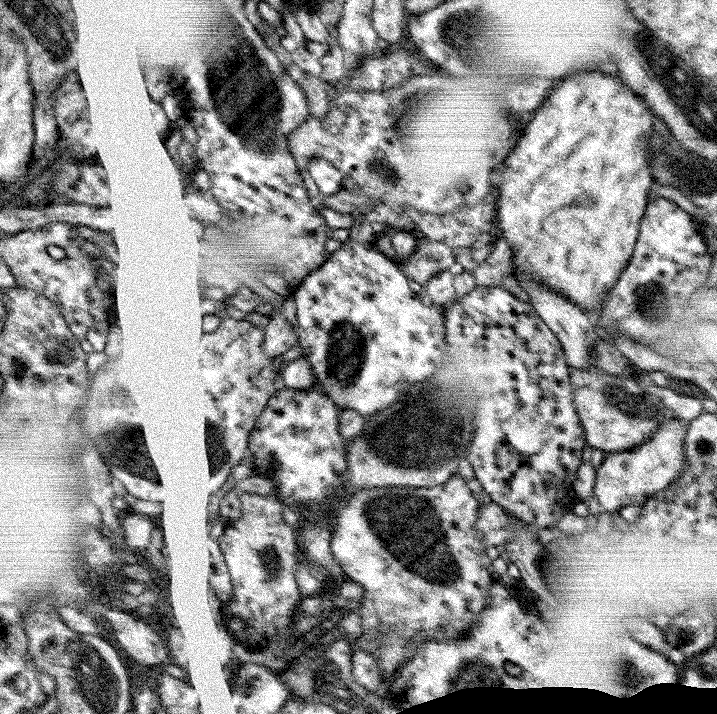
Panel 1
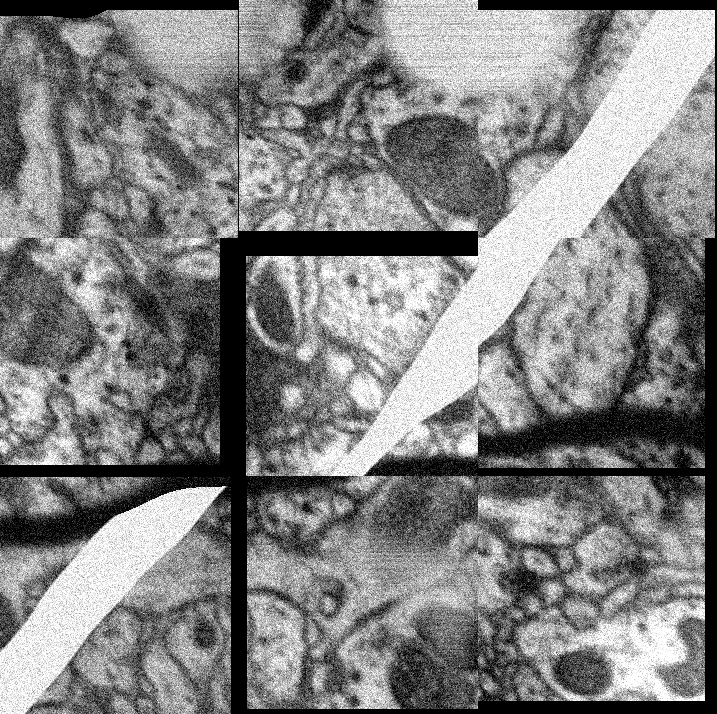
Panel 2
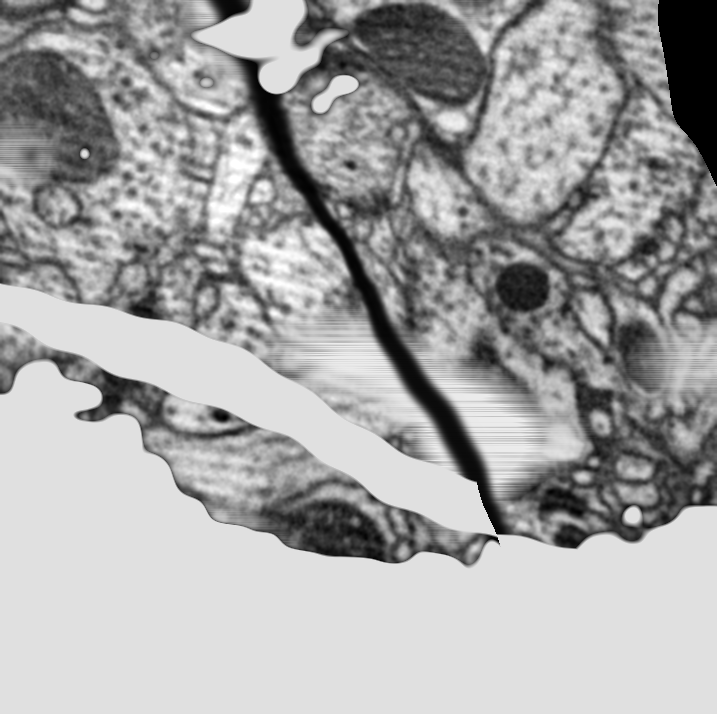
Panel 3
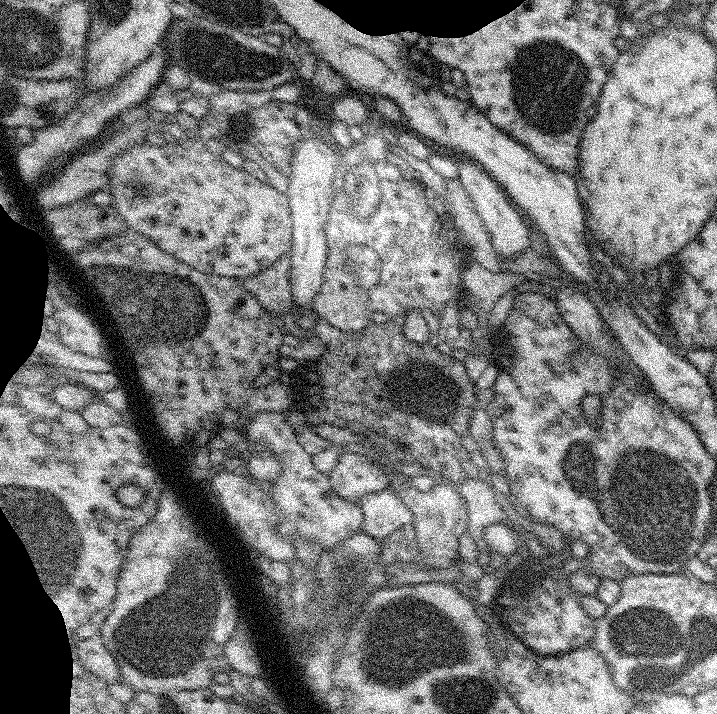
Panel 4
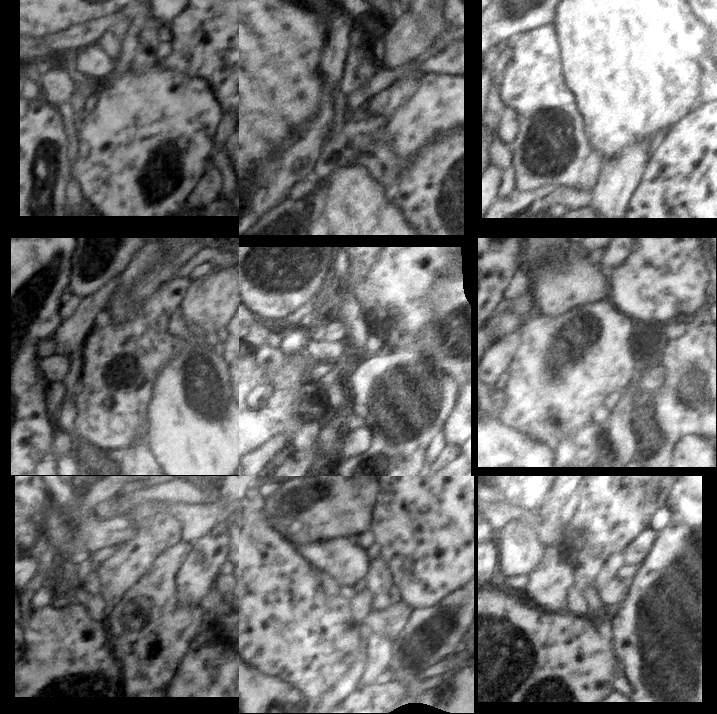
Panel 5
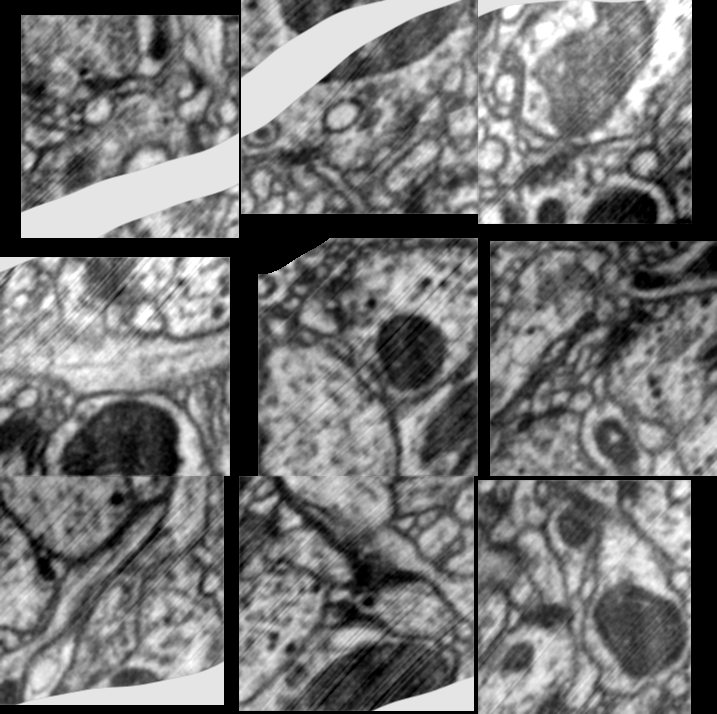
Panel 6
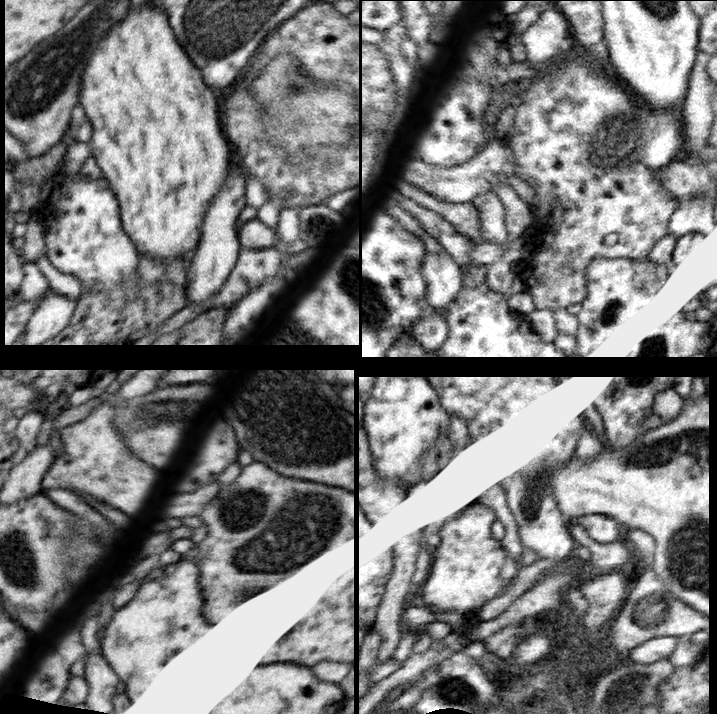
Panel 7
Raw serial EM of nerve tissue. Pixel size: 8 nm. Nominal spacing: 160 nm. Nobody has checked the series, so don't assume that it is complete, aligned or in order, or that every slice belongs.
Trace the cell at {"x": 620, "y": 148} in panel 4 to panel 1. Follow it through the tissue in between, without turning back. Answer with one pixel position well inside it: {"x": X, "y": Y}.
{"x": 572, "y": 199}

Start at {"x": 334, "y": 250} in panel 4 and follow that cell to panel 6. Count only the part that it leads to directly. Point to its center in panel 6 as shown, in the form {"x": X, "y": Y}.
{"x": 73, "y": 31}

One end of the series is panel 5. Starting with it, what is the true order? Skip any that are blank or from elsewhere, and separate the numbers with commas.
5, 1, 7, 2, 3, 6, 4

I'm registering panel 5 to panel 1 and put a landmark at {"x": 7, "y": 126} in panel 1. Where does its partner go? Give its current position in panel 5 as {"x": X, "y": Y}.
{"x": 174, "y": 400}

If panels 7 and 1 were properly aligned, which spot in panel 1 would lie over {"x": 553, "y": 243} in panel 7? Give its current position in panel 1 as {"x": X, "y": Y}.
{"x": 98, "y": 282}

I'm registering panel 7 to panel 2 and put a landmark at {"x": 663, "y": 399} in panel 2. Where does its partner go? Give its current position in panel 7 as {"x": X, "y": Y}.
{"x": 77, "y": 197}

